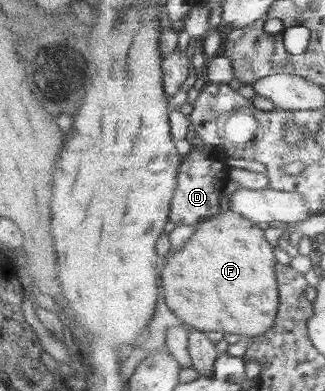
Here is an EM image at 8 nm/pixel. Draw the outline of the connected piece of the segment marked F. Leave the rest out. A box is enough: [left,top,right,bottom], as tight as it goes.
[160,211,281,335]

